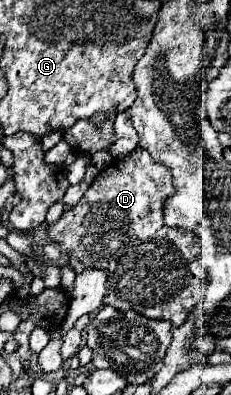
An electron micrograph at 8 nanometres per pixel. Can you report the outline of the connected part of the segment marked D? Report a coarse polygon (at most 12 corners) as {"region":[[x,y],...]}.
{"region":[[145,150],[47,226],[107,274],[105,304],[179,326],[203,298],[195,234],[163,224]]}

